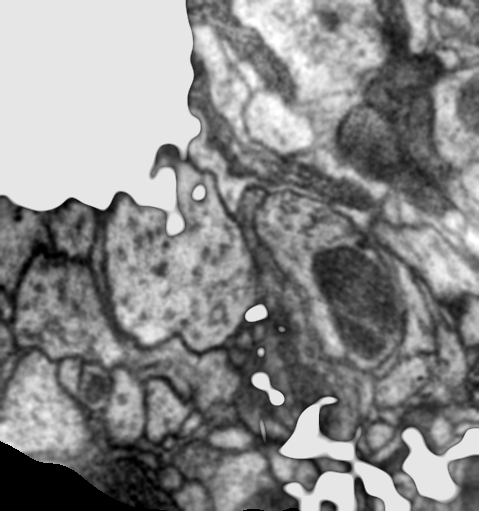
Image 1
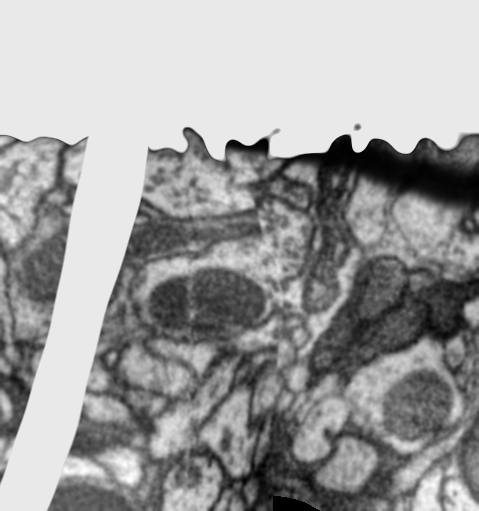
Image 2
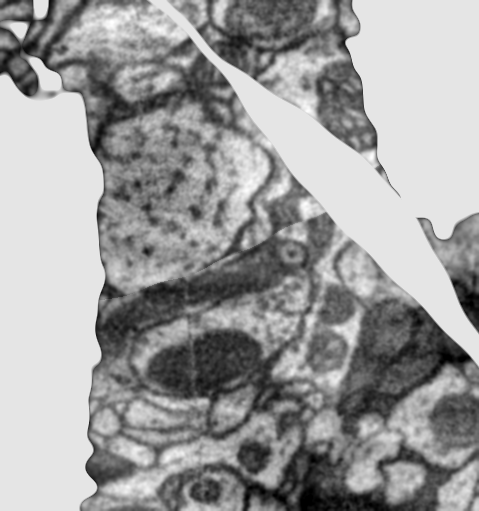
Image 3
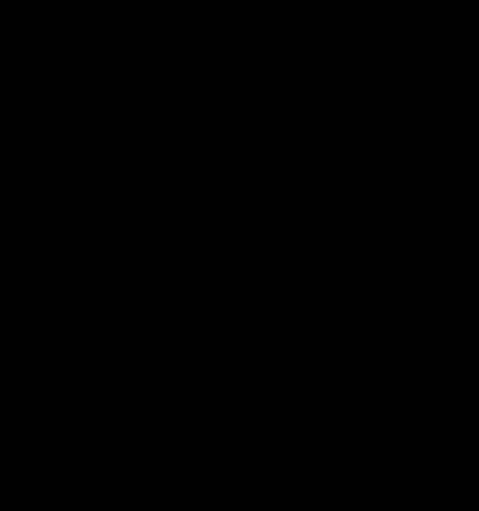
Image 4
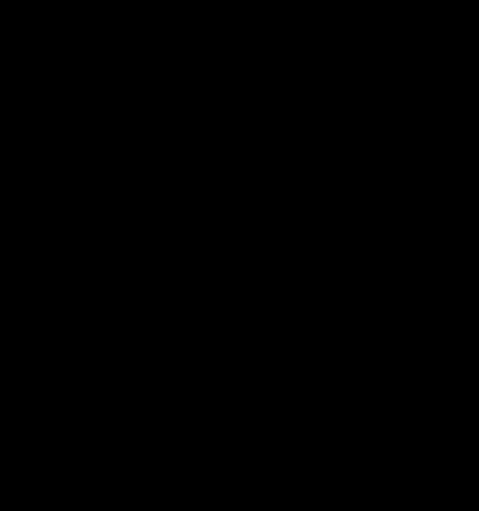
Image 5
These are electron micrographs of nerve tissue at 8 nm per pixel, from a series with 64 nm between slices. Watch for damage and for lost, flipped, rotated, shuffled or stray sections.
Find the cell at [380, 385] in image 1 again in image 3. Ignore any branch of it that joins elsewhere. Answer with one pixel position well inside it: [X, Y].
[139, 415]

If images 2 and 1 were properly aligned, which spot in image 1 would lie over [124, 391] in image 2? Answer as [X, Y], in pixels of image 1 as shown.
[400, 415]

